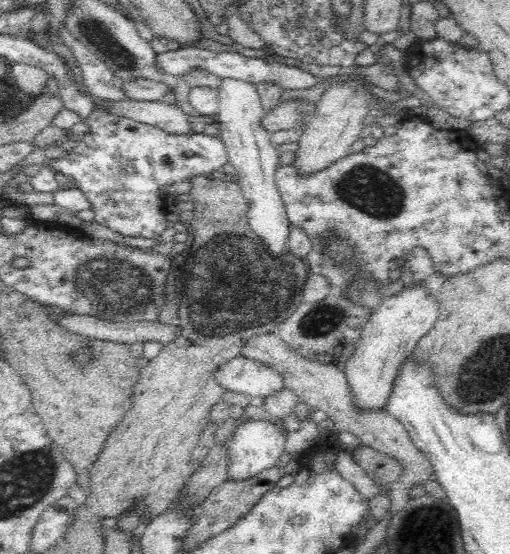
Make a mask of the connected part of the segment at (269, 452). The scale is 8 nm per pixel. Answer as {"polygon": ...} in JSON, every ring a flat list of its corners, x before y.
{"polygon":[[251,420,240,422,234,427,230,436,228,455,227,478,242,480,250,478,256,472,276,465,284,452,285,435,280,427,266,420]]}

